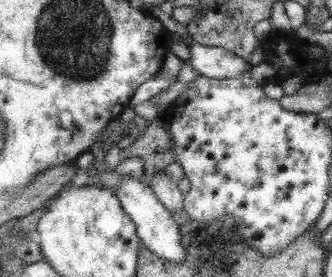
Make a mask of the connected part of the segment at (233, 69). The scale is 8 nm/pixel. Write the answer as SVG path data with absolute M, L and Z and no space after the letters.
M194 41L188 46L190 64L204 78L232 78L249 70L250 66L236 51L217 46L204 46Z

